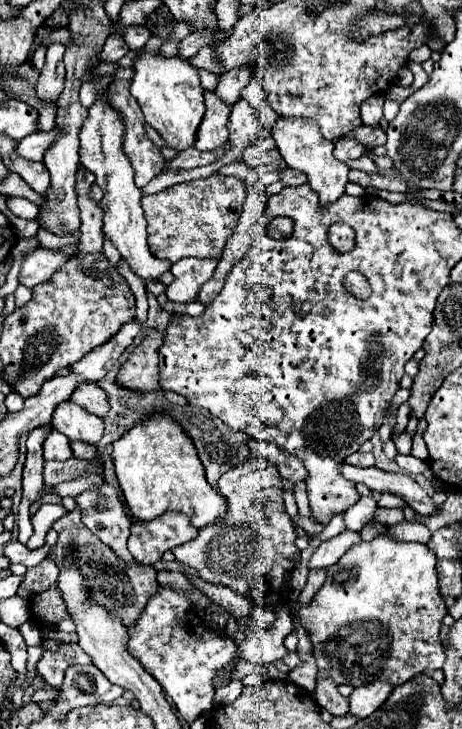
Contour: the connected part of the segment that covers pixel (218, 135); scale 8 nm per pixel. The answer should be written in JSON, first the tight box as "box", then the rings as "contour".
{"box":[195,91,229,151],"contour":[[[205,91],[205,107],[207,113],[203,117],[203,127],[199,127],[199,139],[195,141],[195,147],[199,151],[215,151],[223,147],[229,139],[227,135],[227,119],[229,119],[229,107],[221,103],[221,99]]]}

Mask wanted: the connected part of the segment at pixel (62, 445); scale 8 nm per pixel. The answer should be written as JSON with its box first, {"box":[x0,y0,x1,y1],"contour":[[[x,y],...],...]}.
{"box":[43,427,71,461],"contour":[[[51,427],[45,443],[43,443],[43,455],[45,459],[57,459],[57,461],[65,461],[71,457],[71,445],[69,439],[63,437],[63,433],[59,433],[57,429]]]}

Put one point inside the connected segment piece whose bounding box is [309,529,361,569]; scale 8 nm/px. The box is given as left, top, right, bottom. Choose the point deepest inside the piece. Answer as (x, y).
(329, 552)

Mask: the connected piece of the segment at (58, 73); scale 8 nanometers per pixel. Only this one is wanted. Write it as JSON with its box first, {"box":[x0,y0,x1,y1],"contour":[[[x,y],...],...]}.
{"box":[37,59,65,105],"contour":[[[47,59],[45,67],[41,71],[41,77],[37,81],[37,97],[45,103],[57,105],[57,99],[63,91],[65,85],[65,67],[63,67],[63,59]]]}

